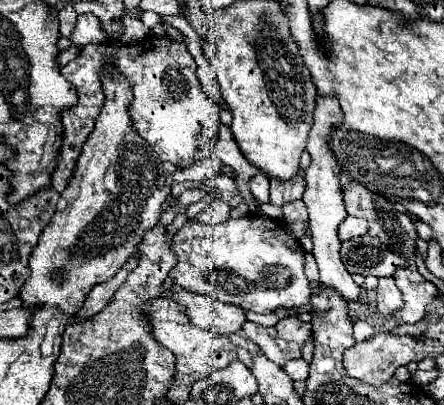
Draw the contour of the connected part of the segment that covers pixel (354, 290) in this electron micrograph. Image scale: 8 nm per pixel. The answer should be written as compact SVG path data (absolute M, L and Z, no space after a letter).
M315 96L315 110L313 110L313 124L309 130L307 138L307 152L311 154L311 166L305 170L305 194L303 202L309 208L309 228L311 228L311 242L313 242L313 256L319 266L321 274L321 284L325 288L335 290L343 300L347 302L361 302L363 294L361 288L353 282L351 274L345 270L345 266L339 260L339 238L337 238L337 228L339 224L347 218L343 196L341 196L341 186L339 186L339 174L341 174L341 164L335 160L333 150L329 148L331 140L331 130L339 128L343 122L343 112L339 106L339 100L335 96Z

